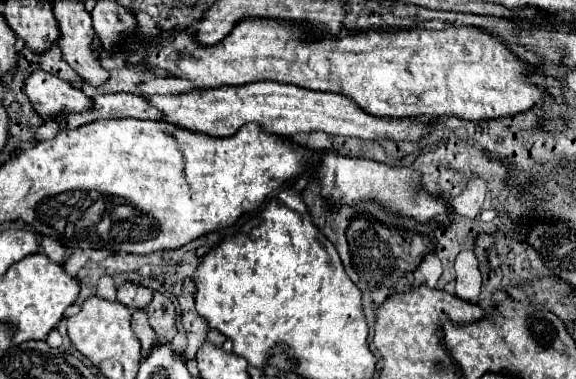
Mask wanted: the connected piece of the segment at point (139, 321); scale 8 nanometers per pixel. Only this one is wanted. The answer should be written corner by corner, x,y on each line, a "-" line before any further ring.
139,309
133,311
133,331
135,331
137,339
141,341
141,347
143,347
143,359
149,357
151,349
159,343
159,337
157,337
157,333
151,329
145,311
139,311

